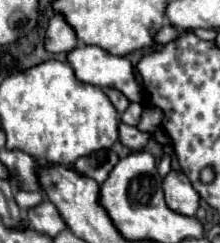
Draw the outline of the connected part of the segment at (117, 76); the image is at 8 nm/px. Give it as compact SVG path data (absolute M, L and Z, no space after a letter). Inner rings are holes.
M79 45L67 53L75 77L97 87L115 87L129 101L141 101L141 87L133 75L133 65L125 57L111 55L97 45Z

